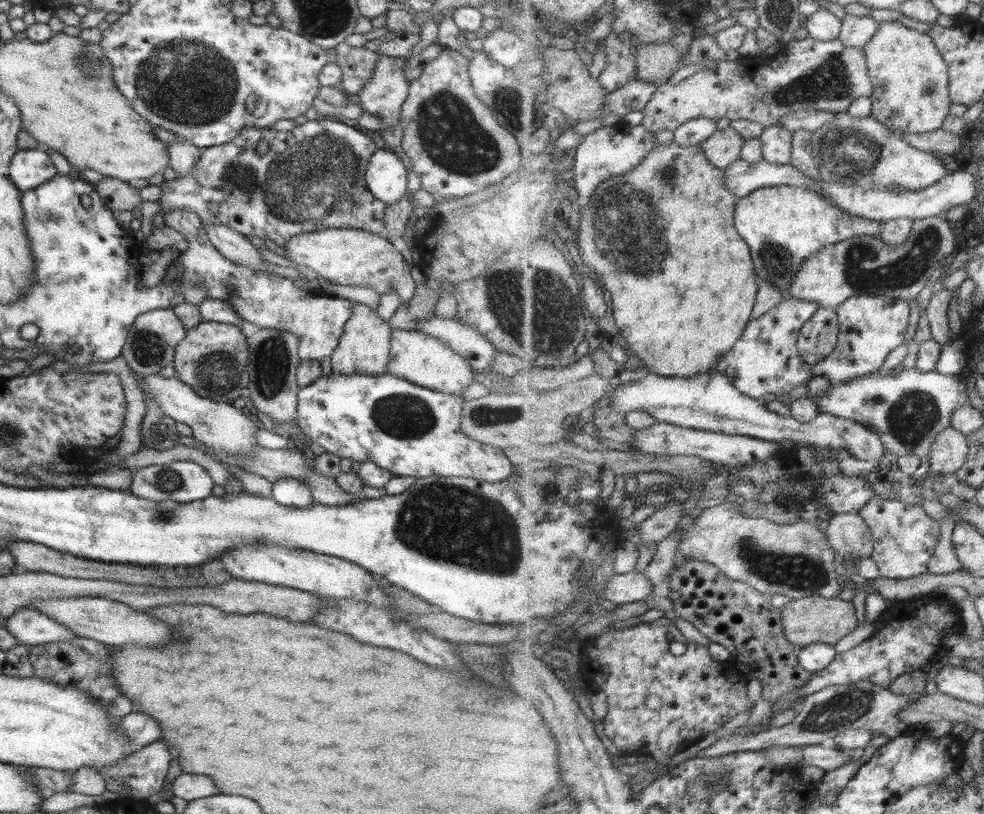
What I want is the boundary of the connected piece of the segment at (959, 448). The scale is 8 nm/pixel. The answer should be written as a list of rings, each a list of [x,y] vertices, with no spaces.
[[[954,427],[947,428],[937,436],[930,453],[930,476],[956,474],[968,462],[968,436]]]

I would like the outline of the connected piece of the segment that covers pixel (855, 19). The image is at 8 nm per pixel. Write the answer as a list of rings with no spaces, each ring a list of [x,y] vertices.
[[[847,14],[842,20],[840,39],[849,47],[864,49],[880,29],[880,23],[870,16]]]

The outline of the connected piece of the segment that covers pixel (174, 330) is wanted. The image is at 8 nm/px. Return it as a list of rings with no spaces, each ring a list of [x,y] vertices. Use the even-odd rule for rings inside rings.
[[[157,308],[144,312],[131,323],[120,356],[131,371],[143,375],[155,374],[163,366],[172,364],[175,345],[185,336],[185,331],[172,309]]]

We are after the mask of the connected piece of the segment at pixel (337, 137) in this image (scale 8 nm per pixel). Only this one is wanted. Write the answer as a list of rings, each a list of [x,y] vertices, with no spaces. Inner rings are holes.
[[[322,117],[296,124],[287,132],[279,132],[272,128],[244,128],[225,144],[202,148],[197,162],[188,173],[161,182],[158,185],[161,196],[157,199],[161,210],[158,212],[163,215],[175,209],[191,211],[200,219],[202,226],[225,225],[245,237],[267,238],[277,246],[285,246],[294,235],[322,231],[326,228],[361,229],[385,237],[387,232],[383,210],[386,205],[375,200],[364,181],[364,168],[374,150],[375,143],[363,130]],[[259,142],[267,142],[269,145],[269,149],[263,155],[255,151]],[[209,202],[219,205],[215,215],[207,209]]]

